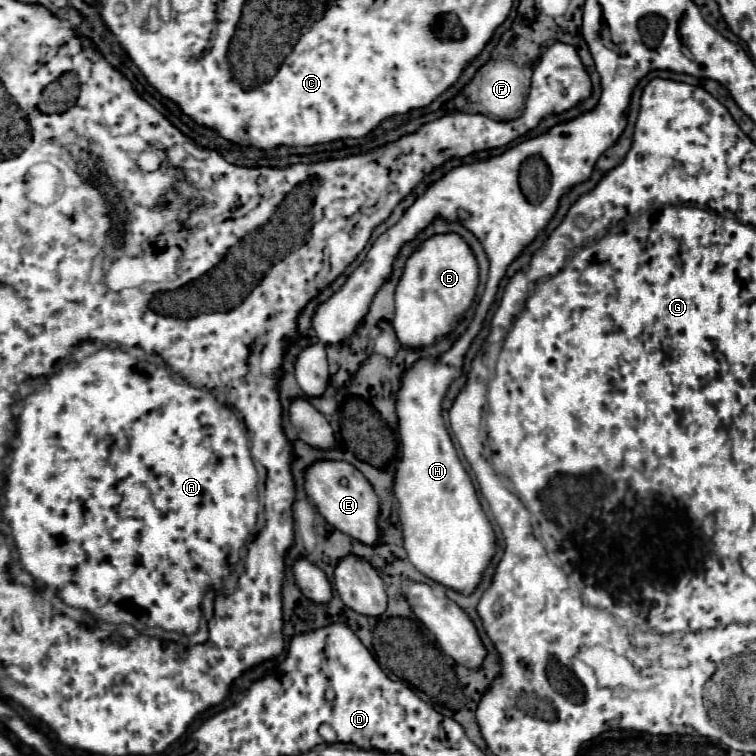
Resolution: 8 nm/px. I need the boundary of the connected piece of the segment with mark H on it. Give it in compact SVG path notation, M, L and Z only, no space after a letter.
M474 315L466 331L446 353L438 359L418 359L406 369L402 385L396 391L400 465L394 471L392 495L398 501L404 549L418 571L464 595L476 589L482 571L494 555L496 537L444 427L442 399L450 381L462 373L464 353L480 331L480 325L480 315Z

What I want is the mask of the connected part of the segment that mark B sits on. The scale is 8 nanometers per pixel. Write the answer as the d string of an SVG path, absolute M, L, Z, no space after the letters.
M442 233L442 235L432 235L422 241L422 245L406 259L402 277L396 285L394 293L394 331L404 347L418 349L424 345L434 343L436 339L444 337L450 331L452 321L460 315L466 313L466 309L472 305L474 295L478 287L478 263L476 257L470 249L470 245L458 235L458 233Z

